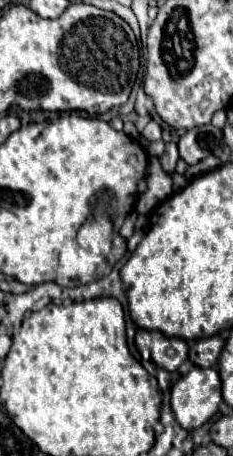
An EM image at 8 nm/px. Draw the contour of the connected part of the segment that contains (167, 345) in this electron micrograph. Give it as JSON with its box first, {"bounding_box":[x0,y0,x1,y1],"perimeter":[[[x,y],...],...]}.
{"bounding_box":[151,332,187,372],"perimeter":[[[151,332],[151,358],[153,362],[169,372],[175,372],[187,360],[187,344],[181,338],[165,338],[159,332]]]}

